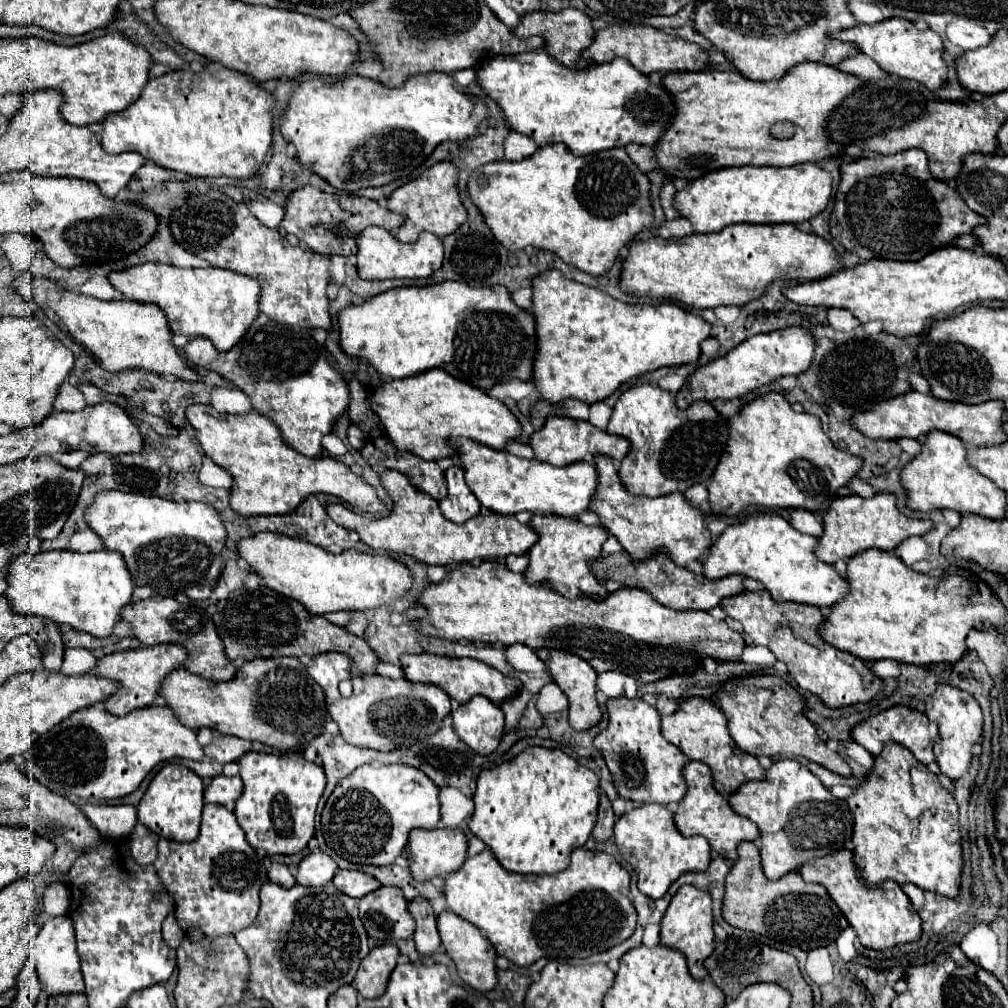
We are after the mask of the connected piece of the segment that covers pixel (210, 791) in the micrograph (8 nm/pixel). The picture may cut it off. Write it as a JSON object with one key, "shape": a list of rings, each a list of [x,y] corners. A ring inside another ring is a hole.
{"shape":[[[216,776],[204,788],[204,802],[214,802],[222,806],[232,806],[242,794],[242,780],[238,776]]]}

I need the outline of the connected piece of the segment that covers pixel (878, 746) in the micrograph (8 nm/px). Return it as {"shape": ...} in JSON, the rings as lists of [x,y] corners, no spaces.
{"shape":[[[892,706],[872,718],[868,718],[866,722],[858,724],[854,730],[852,730],[852,740],[858,742],[860,746],[864,746],[870,754],[878,756],[882,754],[884,746],[888,742],[896,742],[896,744],[902,744],[906,746],[922,764],[930,764],[930,762],[936,762],[936,756],[934,756],[934,744],[936,744],[936,736],[938,736],[938,728],[934,722],[930,722],[926,718],[924,712],[918,712],[918,710],[910,710],[906,706]]]}

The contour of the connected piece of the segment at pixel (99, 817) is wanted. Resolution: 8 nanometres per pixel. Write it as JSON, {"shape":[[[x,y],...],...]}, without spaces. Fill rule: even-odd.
{"shape":[[[84,806],[84,814],[106,838],[124,838],[136,824],[136,808],[132,806]]]}

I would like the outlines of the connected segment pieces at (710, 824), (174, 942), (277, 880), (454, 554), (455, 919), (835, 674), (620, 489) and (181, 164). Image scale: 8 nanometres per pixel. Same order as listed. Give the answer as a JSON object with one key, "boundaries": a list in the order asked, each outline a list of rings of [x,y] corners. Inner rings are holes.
{"boundaries":[[[[694,760],[688,762],[688,766],[684,768],[684,778],[688,782],[688,794],[684,794],[684,798],[680,800],[678,810],[674,814],[678,830],[682,830],[686,836],[700,834],[700,836],[708,838],[712,850],[716,850],[726,860],[736,862],[738,860],[738,850],[736,850],[738,844],[744,840],[758,840],[760,838],[758,826],[754,822],[750,822],[748,818],[738,816],[730,808],[728,800],[716,792],[712,770],[704,762],[694,762]]],[[[170,912],[170,914],[166,916],[166,920],[164,920],[164,924],[162,924],[162,934],[164,934],[164,940],[166,940],[166,944],[168,944],[170,948],[176,950],[176,948],[182,944],[182,940],[184,940],[184,930],[180,928],[180,924],[178,924],[174,912]]],[[[272,864],[272,870],[268,872],[268,878],[274,882],[274,884],[280,884],[282,888],[292,888],[296,884],[294,876],[290,874],[290,870],[284,866],[284,864]]],[[[386,470],[380,480],[394,500],[394,510],[388,516],[370,520],[360,514],[352,514],[350,510],[340,510],[338,504],[328,506],[330,518],[346,530],[356,530],[362,542],[366,542],[374,552],[408,554],[424,564],[446,566],[462,562],[470,564],[478,558],[506,558],[510,554],[526,554],[538,540],[538,534],[530,526],[520,524],[514,516],[502,516],[496,512],[480,512],[476,518],[470,518],[464,524],[448,522],[440,512],[438,502],[426,492],[420,492],[408,476]]],[[[442,912],[438,916],[438,932],[442,938],[442,946],[446,948],[448,956],[456,962],[458,974],[460,978],[470,984],[472,988],[480,990],[480,992],[488,992],[494,990],[498,986],[498,974],[496,974],[496,950],[492,948],[492,944],[480,934],[480,930],[476,926],[472,926],[470,922],[462,920],[460,916],[452,914],[452,912]]],[[[768,590],[744,592],[720,604],[730,618],[744,626],[744,632],[754,644],[768,646],[780,662],[788,666],[790,676],[802,690],[822,698],[830,708],[844,708],[854,702],[870,702],[882,688],[884,680],[874,670],[850,652],[842,652],[822,640],[818,628],[826,622],[820,608],[798,602],[776,602]]],[[[596,456],[596,468],[600,470],[600,488],[592,500],[592,512],[600,516],[608,532],[618,538],[622,548],[634,560],[642,560],[648,552],[666,548],[678,566],[686,566],[688,562],[700,560],[708,554],[714,536],[706,528],[706,514],[692,506],[682,492],[672,492],[658,498],[634,496],[622,484],[616,462],[610,456]]],[[[208,64],[202,72],[172,70],[160,78],[152,78],[148,82],[148,88],[144,88],[144,94],[132,106],[128,106],[128,110],[110,114],[102,122],[102,148],[108,154],[138,152],[146,160],[152,160],[170,170],[184,172],[194,178],[228,176],[248,180],[258,174],[272,146],[274,106],[276,100],[272,92],[264,90],[256,80],[220,64]]]]}

